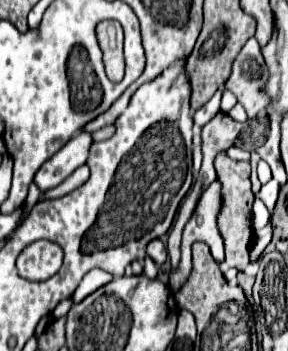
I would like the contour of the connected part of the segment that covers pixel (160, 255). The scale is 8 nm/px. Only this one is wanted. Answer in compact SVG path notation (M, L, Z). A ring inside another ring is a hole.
M156 238L156 240L152 240L152 242L148 244L148 256L150 256L154 262L158 262L158 266L166 262L168 254L166 254L166 246L164 246L164 242L162 242L160 238Z

